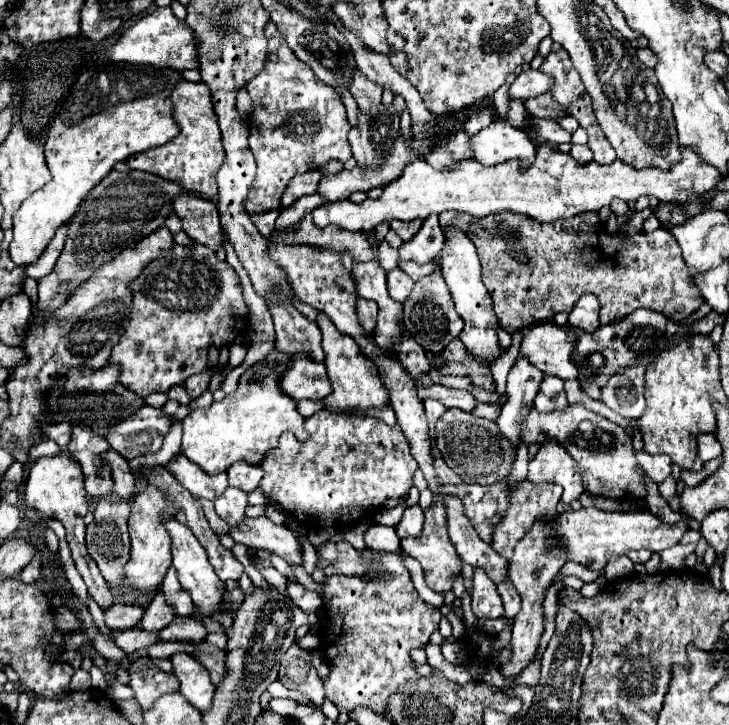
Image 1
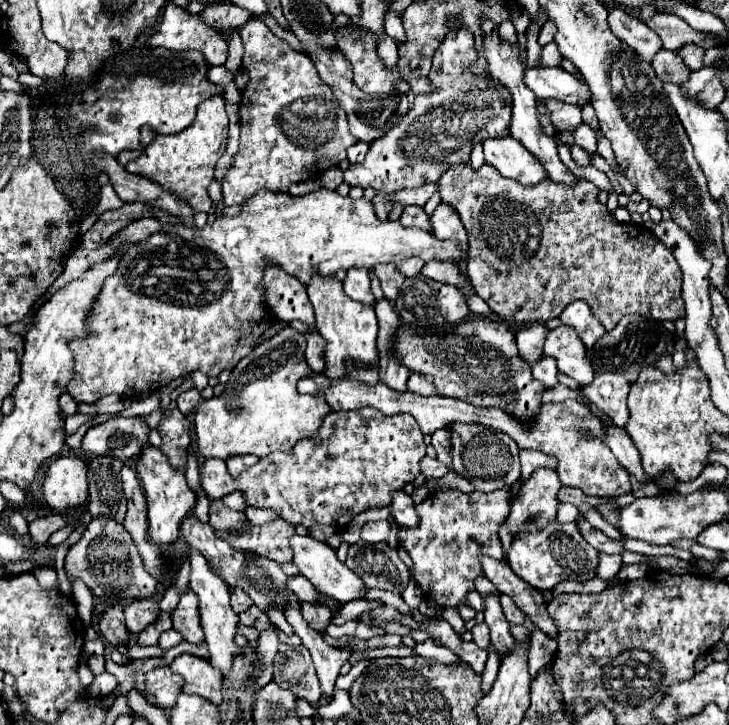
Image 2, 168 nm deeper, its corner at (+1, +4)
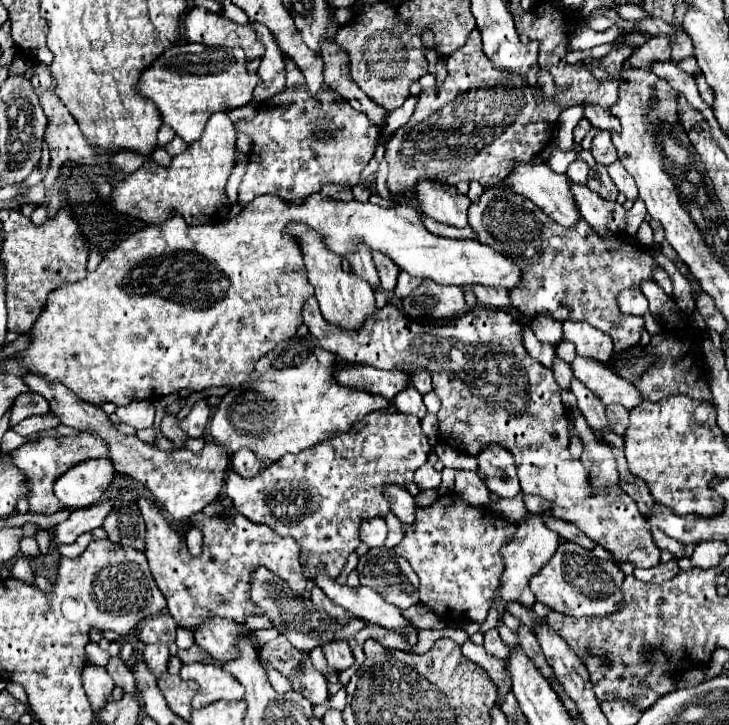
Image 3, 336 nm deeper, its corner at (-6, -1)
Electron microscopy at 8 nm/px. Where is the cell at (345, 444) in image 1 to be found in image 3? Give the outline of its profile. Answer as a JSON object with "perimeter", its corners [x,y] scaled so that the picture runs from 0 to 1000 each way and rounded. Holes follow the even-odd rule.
{"perimeter":[[[510,568],[499,574],[494,582],[488,582],[475,599],[439,610],[436,615],[425,615],[409,626],[392,626],[348,659],[332,659],[318,648],[310,648],[307,679],[332,712],[337,712],[346,720],[373,726],[381,739],[401,739],[409,748],[412,759],[425,764],[425,783],[417,783],[420,797],[433,794],[436,778],[447,781],[453,797],[464,797],[477,764],[491,753],[488,726],[494,728],[499,717],[519,712],[527,714],[535,706],[535,695],[527,687],[527,668],[543,665],[546,670],[557,670],[557,665],[568,662],[571,646],[584,637],[587,623],[590,612],[571,574],[560,574],[551,568]]]}

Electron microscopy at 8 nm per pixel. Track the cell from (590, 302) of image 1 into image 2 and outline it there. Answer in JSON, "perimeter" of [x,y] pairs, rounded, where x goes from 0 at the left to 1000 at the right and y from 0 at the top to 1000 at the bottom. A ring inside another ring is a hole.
{"perimeter":[[[789,415],[789,418],[778,421],[772,426],[772,432],[767,434],[767,440],[770,440],[772,448],[781,448],[791,457],[794,468],[800,470],[800,476],[805,481],[811,481],[816,476],[816,470],[822,465],[827,465],[827,459],[830,459],[827,448],[822,443],[816,443],[811,426],[800,415]]]}

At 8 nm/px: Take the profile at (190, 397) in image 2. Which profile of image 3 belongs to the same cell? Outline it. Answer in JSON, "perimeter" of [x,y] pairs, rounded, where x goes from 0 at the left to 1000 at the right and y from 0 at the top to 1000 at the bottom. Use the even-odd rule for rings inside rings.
{"perimeter":[[[272,552],[258,568],[258,574],[247,582],[247,588],[250,593],[258,596],[261,604],[277,604],[285,577],[288,577],[288,557],[283,552]]]}

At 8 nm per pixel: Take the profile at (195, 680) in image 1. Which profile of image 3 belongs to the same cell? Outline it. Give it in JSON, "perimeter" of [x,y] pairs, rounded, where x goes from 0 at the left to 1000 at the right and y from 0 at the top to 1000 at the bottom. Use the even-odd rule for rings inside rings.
{"perimeter":[[[280,913],[252,916],[247,932],[252,938],[272,941],[272,954],[263,966],[266,977],[285,974],[288,968],[296,966],[332,966],[335,952],[329,941],[318,930],[310,930],[305,921],[294,916],[280,916]]]}

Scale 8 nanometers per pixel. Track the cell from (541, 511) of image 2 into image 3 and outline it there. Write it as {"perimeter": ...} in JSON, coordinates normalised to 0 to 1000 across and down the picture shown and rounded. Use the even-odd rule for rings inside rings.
{"perimeter":[[[724,706],[724,712],[708,726],[705,742],[689,753],[694,786],[686,797],[686,806],[689,806],[686,844],[694,841],[694,830],[700,830],[700,828],[708,828],[724,839],[733,833],[733,819],[727,819],[727,808],[722,808],[722,803],[727,800],[727,792],[735,792],[743,783],[743,775],[752,775],[757,770],[760,759],[765,756],[765,745],[768,745],[768,739],[749,726],[743,706],[735,706],[735,709]]]}

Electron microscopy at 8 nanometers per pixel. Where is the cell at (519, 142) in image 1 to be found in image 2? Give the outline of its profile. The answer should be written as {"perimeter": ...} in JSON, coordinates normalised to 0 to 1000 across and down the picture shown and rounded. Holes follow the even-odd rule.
{"perimeter":[[[704,189],[668,192],[663,194],[663,208],[665,208],[665,225],[679,230],[682,239],[687,239],[687,244],[712,250],[715,255],[723,258],[731,258],[750,244],[750,236],[734,219],[734,214],[726,211]]]}

